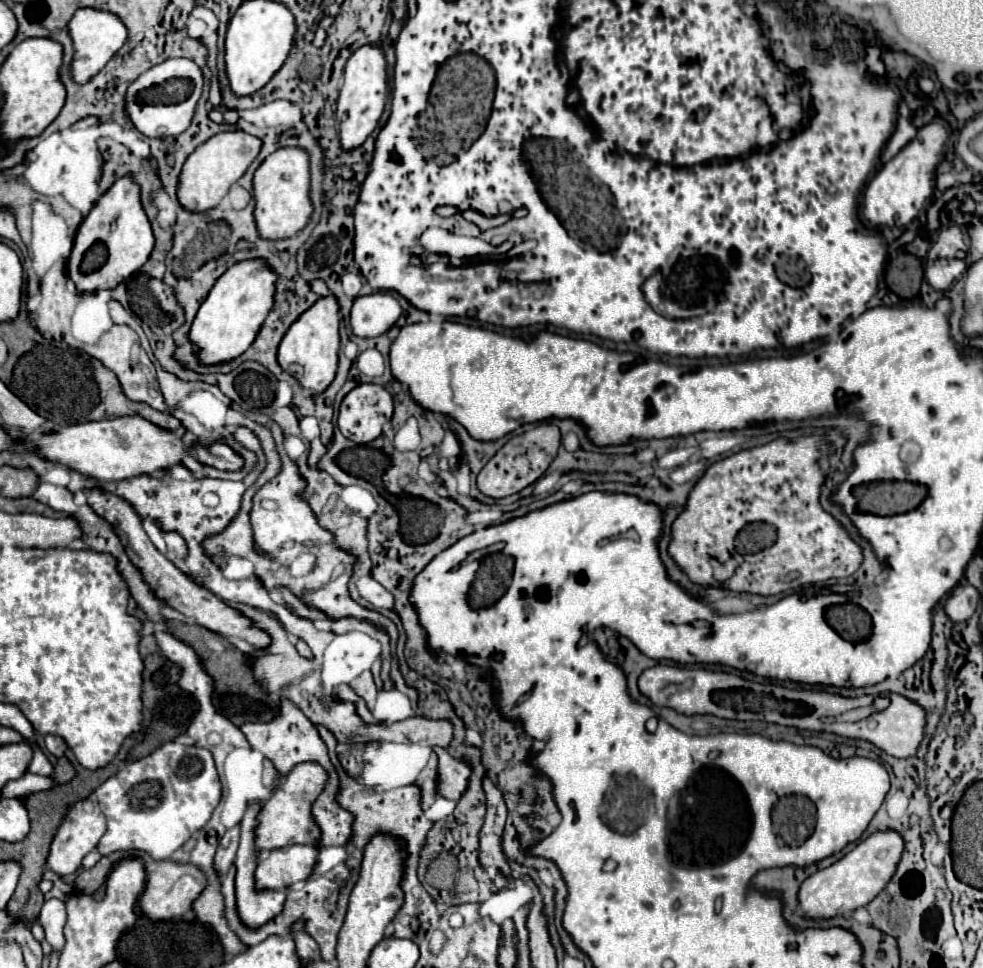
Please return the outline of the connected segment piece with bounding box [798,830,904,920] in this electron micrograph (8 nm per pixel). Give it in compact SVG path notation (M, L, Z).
M896 830L876 832L868 836L842 860L824 870L818 870L816 874L812 874L802 882L798 890L798 906L804 918L828 920L840 914L854 912L872 902L880 894L880 890L884 890L888 878L892 878L892 874L896 872L896 862L900 862L902 852L904 852L904 840L900 838L900 834L896 834Z

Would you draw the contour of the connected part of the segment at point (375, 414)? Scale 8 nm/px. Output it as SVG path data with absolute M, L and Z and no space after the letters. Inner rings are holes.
M360 384L346 394L338 412L340 432L356 442L368 444L382 434L384 424L392 418L394 400L378 384Z

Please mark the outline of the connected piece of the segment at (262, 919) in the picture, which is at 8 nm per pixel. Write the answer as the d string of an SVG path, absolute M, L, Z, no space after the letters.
M260 804L248 806L244 822L240 824L242 840L240 840L240 848L238 848L238 854L236 854L236 880L234 880L238 916L252 930L256 930L256 928L264 926L266 922L270 922L272 918L276 918L282 912L284 902L286 902L284 890L264 890L264 894L256 894L256 890L252 890L252 870L256 868L256 850L252 850L252 830L256 828L256 810L260 810Z

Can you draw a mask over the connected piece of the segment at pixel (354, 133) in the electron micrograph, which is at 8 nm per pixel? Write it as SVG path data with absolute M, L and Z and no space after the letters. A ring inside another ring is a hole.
M362 46L358 48L346 62L344 68L344 84L340 88L340 96L336 102L336 120L340 124L340 148L350 152L364 144L364 140L378 126L378 120L386 106L388 92L388 74L384 52L378 46Z

